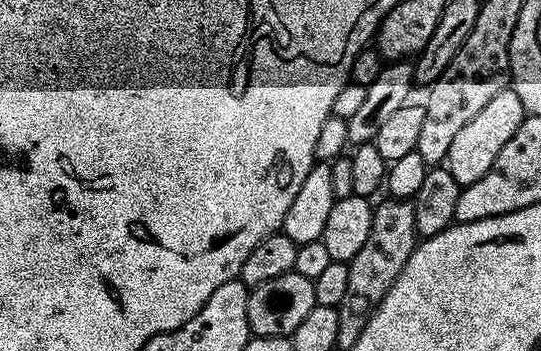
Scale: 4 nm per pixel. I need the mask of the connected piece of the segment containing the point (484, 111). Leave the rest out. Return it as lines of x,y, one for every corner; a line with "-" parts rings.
506,87
497,97
492,97
474,117
469,120
461,130
453,137
449,144
449,153
445,160
445,166
449,173
453,173
453,181
459,183
460,188
473,185
473,181
481,181
485,173
489,173
489,165
497,161
497,153
517,129
521,129
525,118
525,112
521,105
521,97
517,97
515,88

